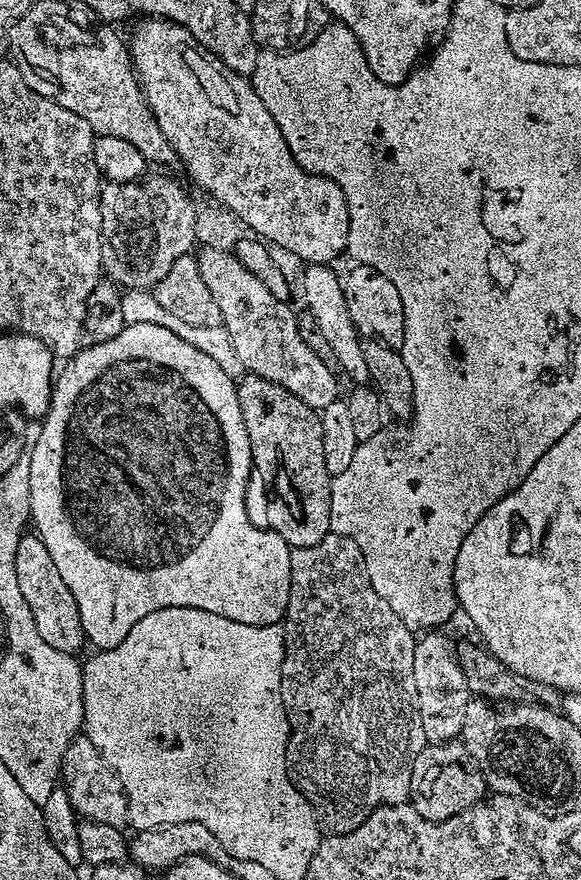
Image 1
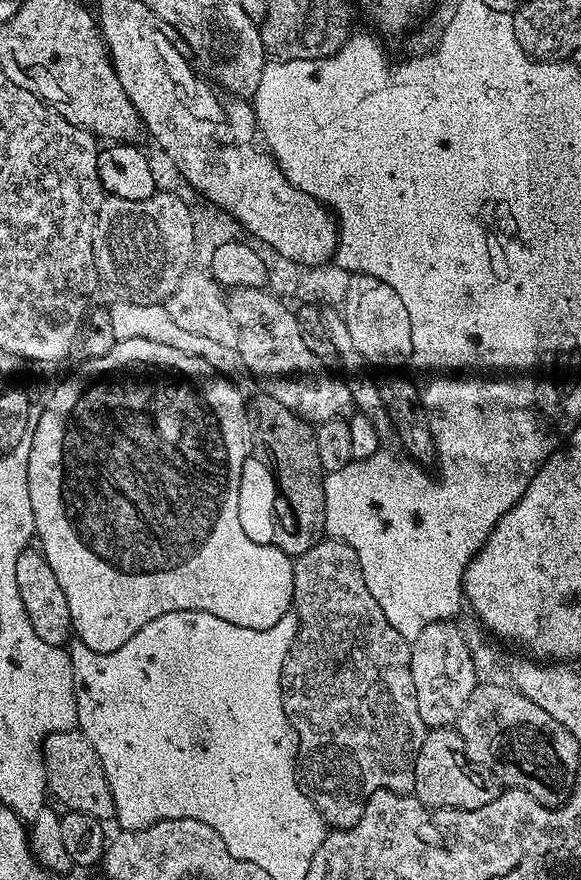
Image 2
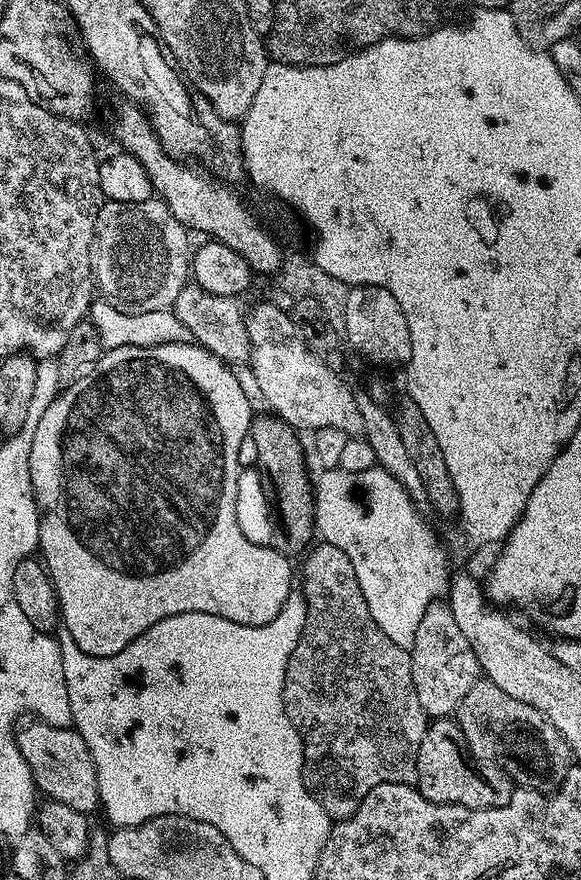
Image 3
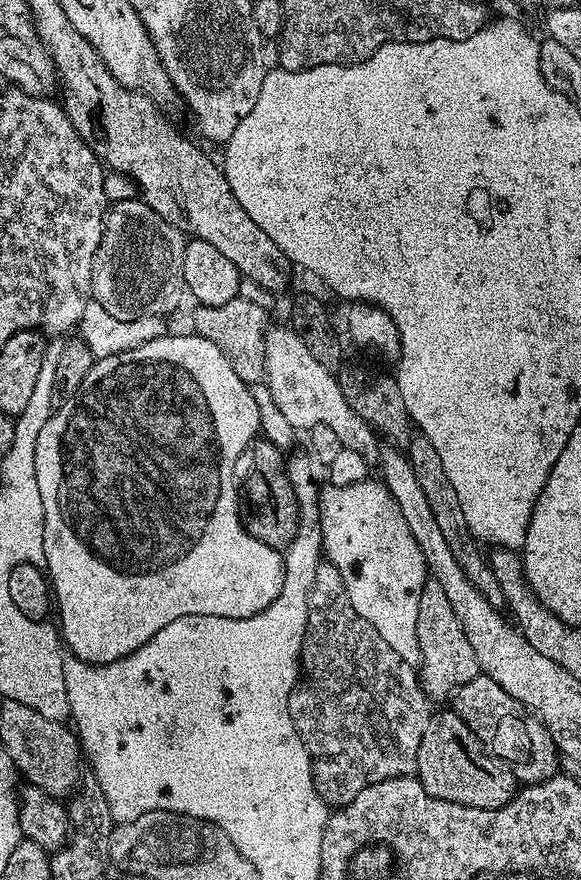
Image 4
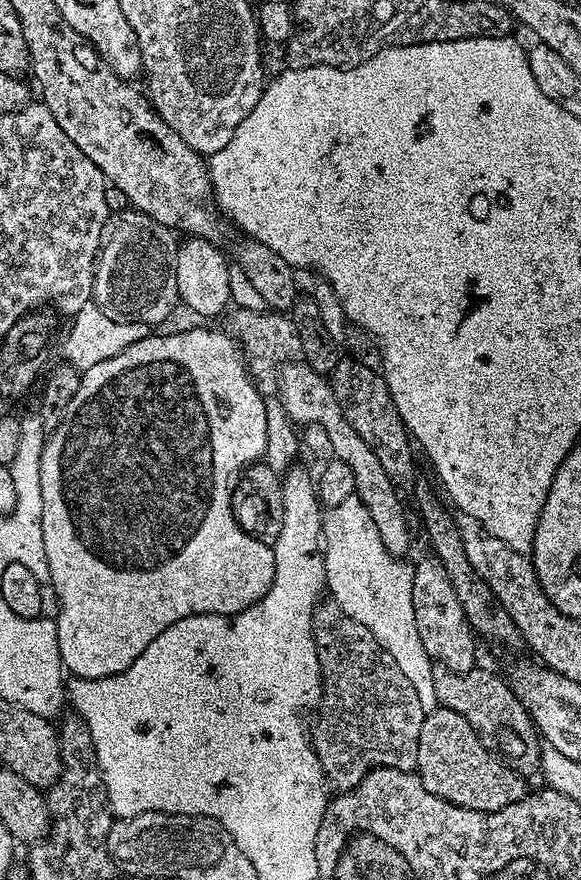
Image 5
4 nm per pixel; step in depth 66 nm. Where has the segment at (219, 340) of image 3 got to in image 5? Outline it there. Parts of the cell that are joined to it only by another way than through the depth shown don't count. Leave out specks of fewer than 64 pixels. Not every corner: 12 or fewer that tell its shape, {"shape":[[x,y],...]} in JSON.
{"shape":[[229,311],[236,341],[261,396],[277,391],[280,369],[301,355],[287,315]]}

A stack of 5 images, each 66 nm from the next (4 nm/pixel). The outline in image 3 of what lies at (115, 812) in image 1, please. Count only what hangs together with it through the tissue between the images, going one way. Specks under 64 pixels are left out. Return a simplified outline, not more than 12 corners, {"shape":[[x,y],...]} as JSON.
{"shape":[[23,725],[16,745],[47,799],[100,808],[96,765],[79,731]]}

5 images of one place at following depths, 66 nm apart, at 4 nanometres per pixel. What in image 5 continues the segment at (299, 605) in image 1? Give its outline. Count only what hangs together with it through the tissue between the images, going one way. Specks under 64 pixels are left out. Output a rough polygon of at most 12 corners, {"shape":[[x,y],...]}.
{"shape":[[312,619],[324,695],[311,729],[341,793],[413,771],[426,713],[366,626]]}

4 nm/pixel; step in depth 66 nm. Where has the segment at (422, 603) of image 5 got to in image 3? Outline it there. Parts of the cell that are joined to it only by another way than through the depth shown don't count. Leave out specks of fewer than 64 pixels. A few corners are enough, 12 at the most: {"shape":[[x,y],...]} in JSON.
{"shape":[[430,605],[414,633],[414,690],[451,717],[482,676],[454,614]]}

